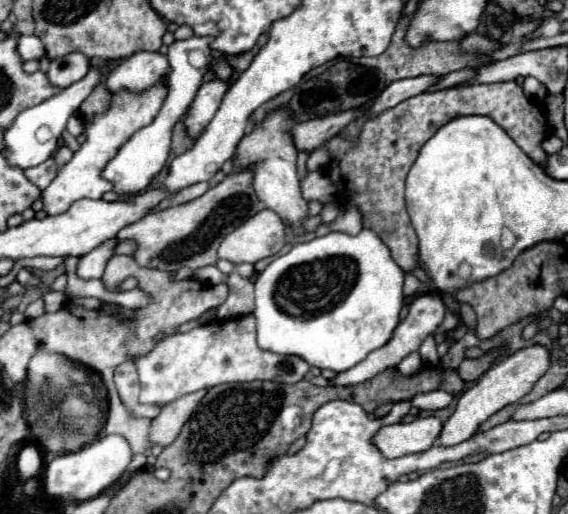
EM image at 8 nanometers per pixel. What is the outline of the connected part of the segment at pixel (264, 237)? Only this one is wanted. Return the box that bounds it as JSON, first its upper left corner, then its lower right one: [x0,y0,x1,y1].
[219,209,285,265]

